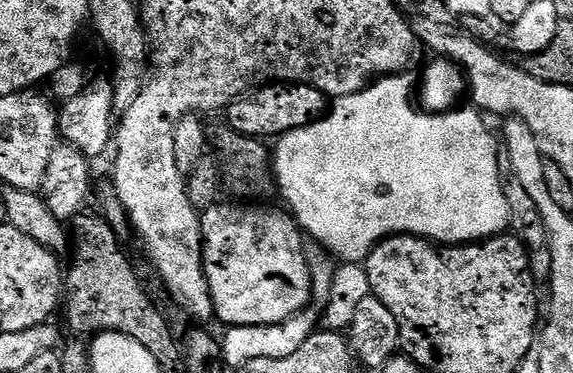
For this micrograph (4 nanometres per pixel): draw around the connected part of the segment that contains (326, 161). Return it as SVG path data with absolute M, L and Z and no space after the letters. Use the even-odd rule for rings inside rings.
M390 75L382 77L369 85L346 97L336 98L331 108L319 121L312 121L307 127L299 127L295 131L285 133L276 138L275 148L272 150L273 175L276 178L276 188L279 197L286 201L288 212L294 221L301 226L306 234L309 233L317 240L320 248L328 251L338 262L356 261L364 262L369 252L383 238L390 235L412 235L414 237L428 237L434 243L442 246L464 245L466 243L480 243L486 237L496 237L509 229L509 212L501 165L497 162L499 157L499 141L493 138L491 130L485 126L486 118L476 108L461 109L454 107L448 113L427 113L415 104L415 81L409 75Z

